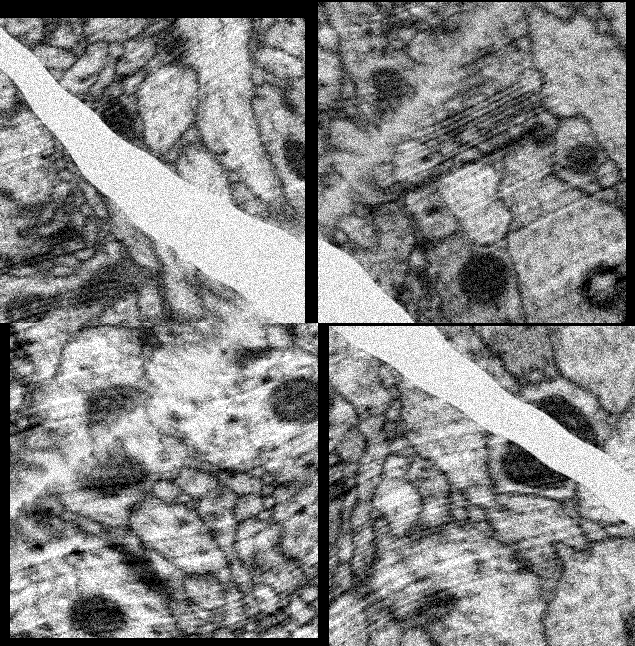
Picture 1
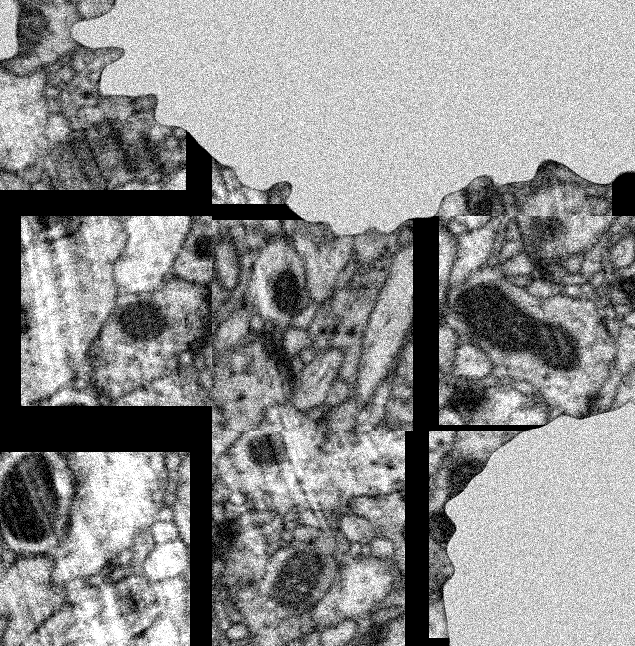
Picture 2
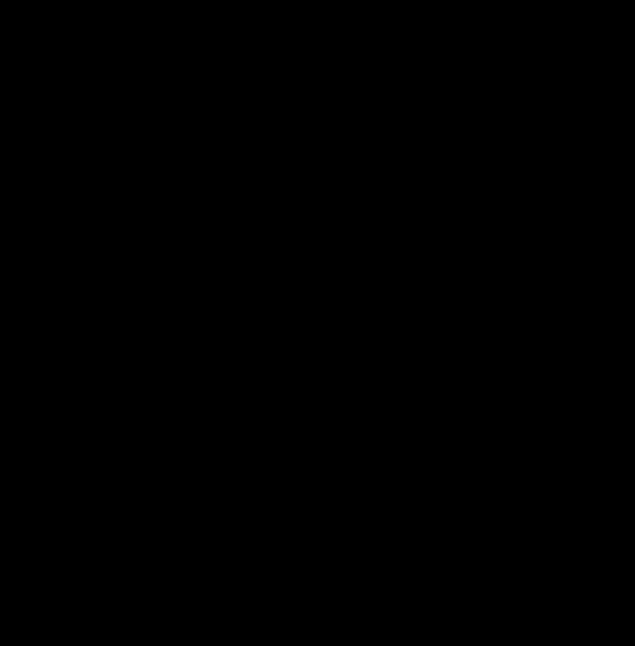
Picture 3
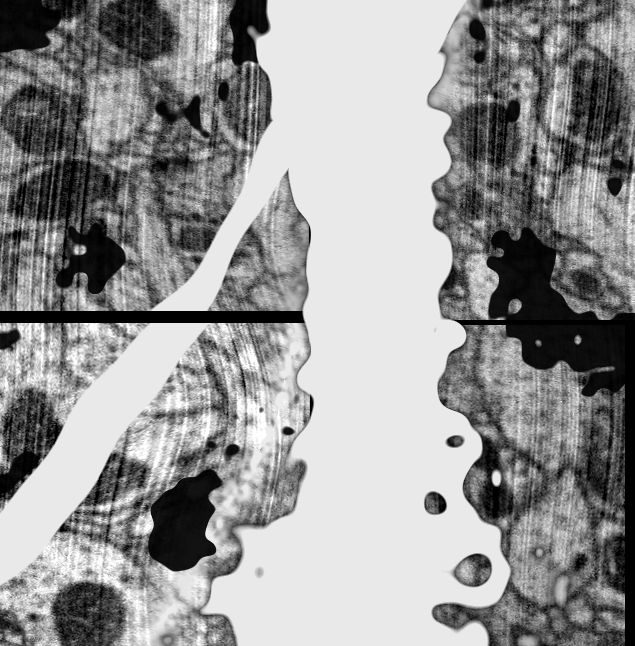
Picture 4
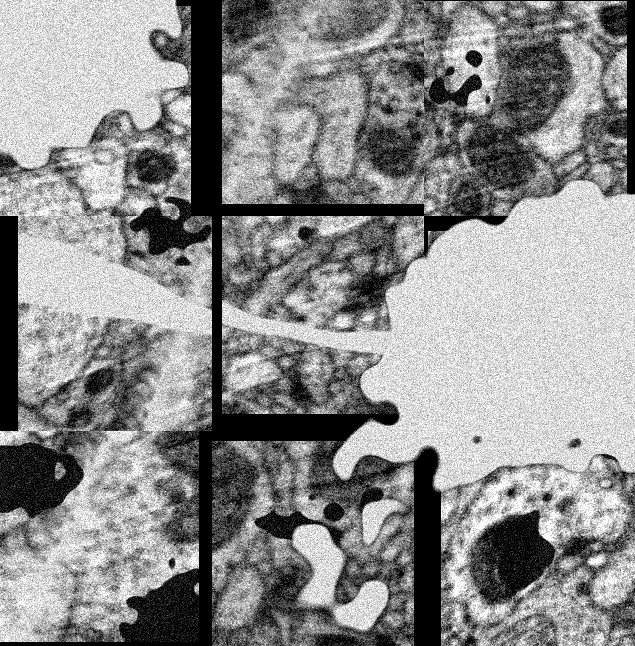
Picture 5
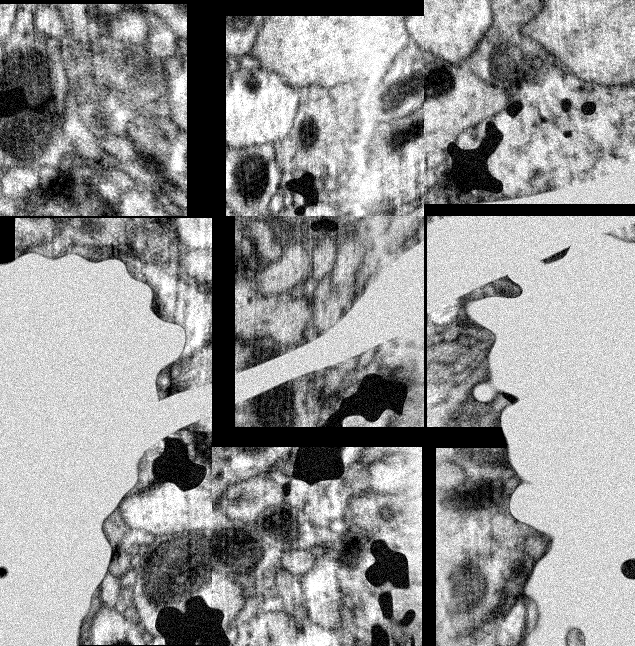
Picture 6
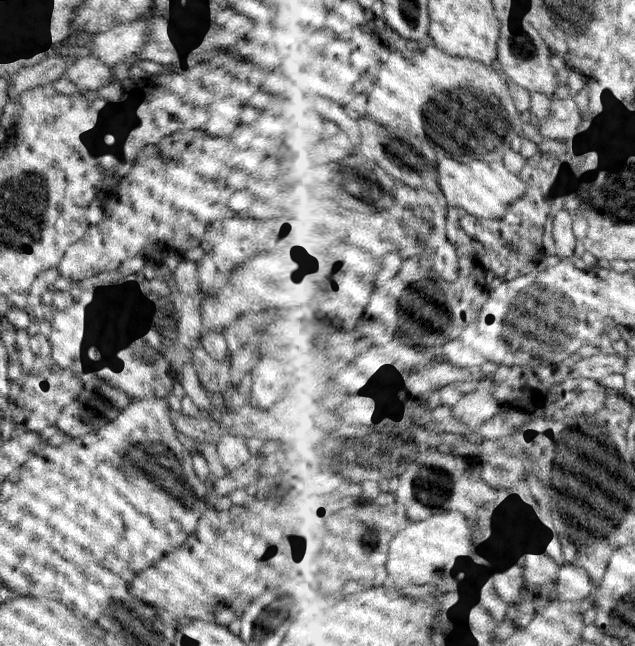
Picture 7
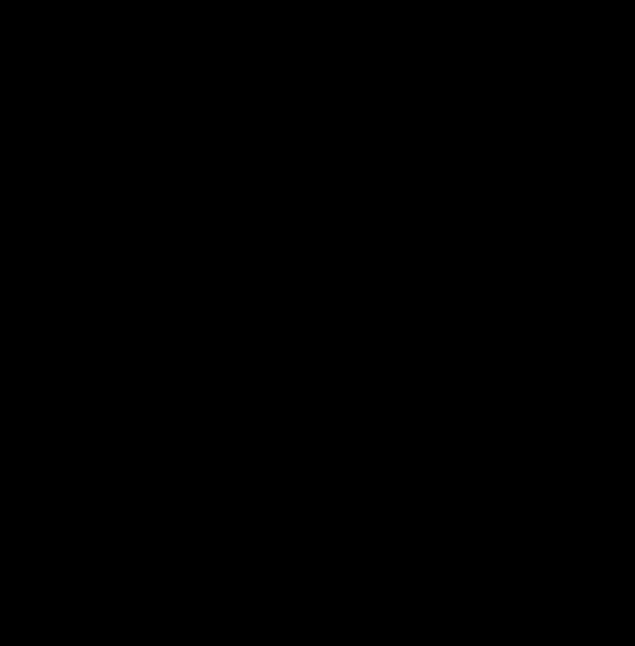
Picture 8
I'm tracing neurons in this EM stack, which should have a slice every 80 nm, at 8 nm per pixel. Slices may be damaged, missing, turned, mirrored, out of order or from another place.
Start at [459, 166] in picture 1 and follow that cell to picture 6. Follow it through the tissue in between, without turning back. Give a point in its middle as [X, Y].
[257, 108]

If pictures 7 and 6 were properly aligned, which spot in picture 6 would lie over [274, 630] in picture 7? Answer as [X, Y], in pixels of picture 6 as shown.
[402, 76]

